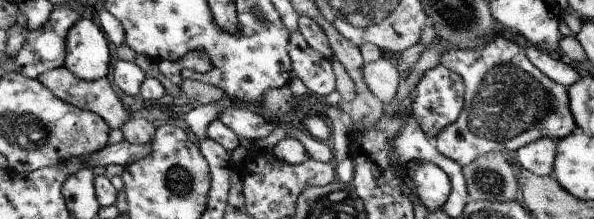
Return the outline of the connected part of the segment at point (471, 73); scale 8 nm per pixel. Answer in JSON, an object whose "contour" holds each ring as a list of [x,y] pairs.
{"contour":[[[494,36],[491,41],[485,41],[473,49],[455,49],[444,44],[439,63],[463,79],[465,101],[459,118],[437,133],[436,149],[462,168],[482,155],[515,152],[526,144],[539,141],[541,137],[549,137],[557,144],[561,139],[575,134],[574,130],[578,128],[569,107],[567,87],[541,73],[527,58],[525,48],[505,37]]]}

